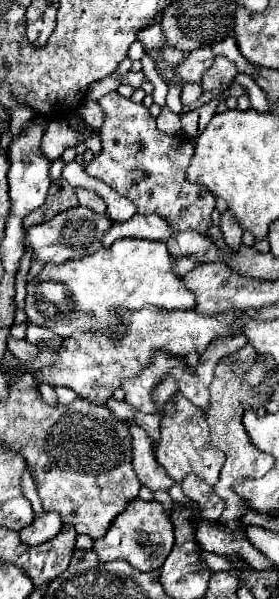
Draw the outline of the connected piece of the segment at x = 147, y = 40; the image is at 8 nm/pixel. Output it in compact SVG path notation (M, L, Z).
M153 24L153 26L149 26L147 30L141 30L137 35L137 40L147 48L147 50L163 50L165 46L167 46L167 38L165 38L165 34L163 34L163 30L161 30L161 26L159 24Z

